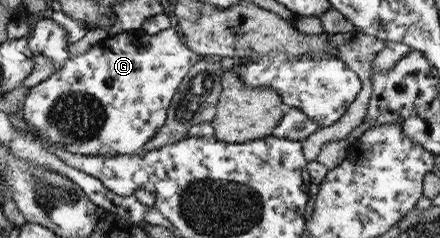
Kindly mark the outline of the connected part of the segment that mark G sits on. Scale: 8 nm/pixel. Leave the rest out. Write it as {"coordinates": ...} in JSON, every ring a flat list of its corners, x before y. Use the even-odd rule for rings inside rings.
{"coordinates":[[177,28,155,35,147,35,141,29,123,32,121,37,105,38,83,55,70,58,45,81,30,88,21,116,29,129,36,131,47,143,71,153,109,157,141,154,142,147,165,125,178,87,200,59,201,55,183,43]]}

